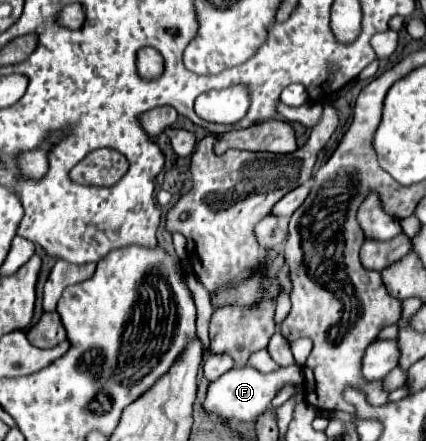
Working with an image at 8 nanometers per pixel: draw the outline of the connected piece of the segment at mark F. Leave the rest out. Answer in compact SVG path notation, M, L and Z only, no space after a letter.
M291 365L283 367L274 374L262 374L252 366L244 366L244 368L232 368L230 372L222 374L222 378L210 382L208 386L208 394L206 394L206 402L204 408L212 410L220 416L224 416L226 420L240 420L240 422L254 422L254 418L258 418L258 414L266 412L266 408L270 408L272 398L276 396L276 392L284 385L302 384L304 382L301 367Z

